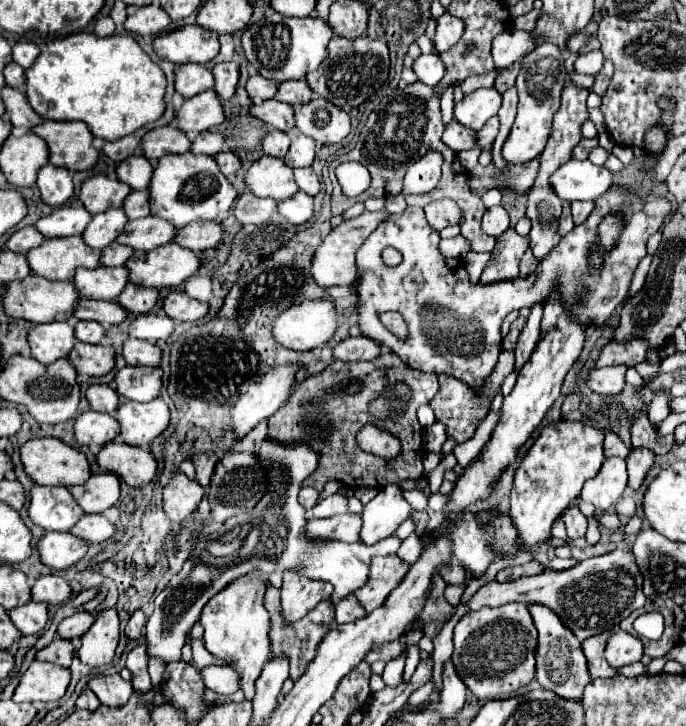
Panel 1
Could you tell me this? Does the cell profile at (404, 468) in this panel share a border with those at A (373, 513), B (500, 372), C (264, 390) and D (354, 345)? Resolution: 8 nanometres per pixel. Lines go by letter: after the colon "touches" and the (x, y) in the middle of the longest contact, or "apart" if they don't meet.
A: touches (388, 483)
B: touches (438, 389)
C: touches (282, 404)
D: touches (358, 360)

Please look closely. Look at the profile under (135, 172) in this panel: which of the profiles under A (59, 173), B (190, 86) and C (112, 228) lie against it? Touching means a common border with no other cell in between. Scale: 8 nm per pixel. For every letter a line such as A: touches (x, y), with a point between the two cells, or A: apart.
A: apart
B: apart
C: apart

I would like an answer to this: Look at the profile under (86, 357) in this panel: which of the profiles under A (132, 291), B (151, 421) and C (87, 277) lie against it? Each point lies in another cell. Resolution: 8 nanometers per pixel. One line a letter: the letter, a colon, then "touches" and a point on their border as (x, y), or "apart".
A: apart
B: apart
C: apart

